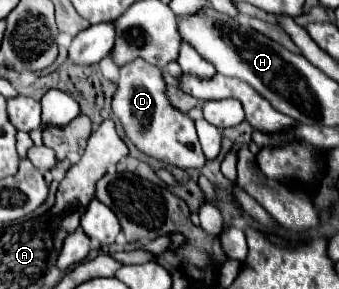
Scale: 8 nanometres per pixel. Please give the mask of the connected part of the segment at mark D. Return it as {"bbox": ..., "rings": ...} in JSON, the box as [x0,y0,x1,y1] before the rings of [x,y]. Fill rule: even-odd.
{"bbox":[111,59,207,169],"rings":[[[135,59],[133,63],[121,67],[121,77],[111,101],[111,109],[121,121],[125,135],[143,155],[159,159],[177,169],[201,169],[205,165],[207,159],[195,133],[195,121],[171,105],[167,97],[167,83],[155,65]]]}

